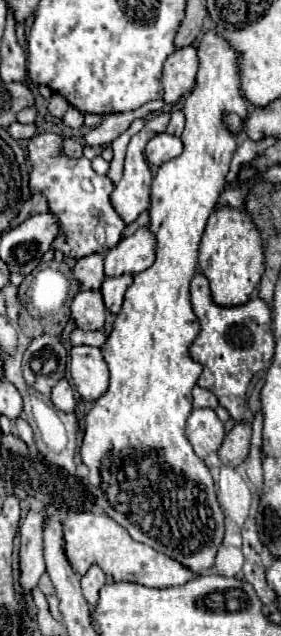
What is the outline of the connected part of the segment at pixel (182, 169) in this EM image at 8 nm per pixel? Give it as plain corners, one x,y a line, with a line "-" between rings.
208,30
198,42
196,86
184,100
184,152
178,158
164,162
152,182
148,228
156,238
156,260
150,268
132,276
134,280
126,290
124,306
116,316
106,344
102,346
102,354
110,370
110,384
108,390
98,400
94,400
90,412
86,414
86,432
80,446
82,462
90,470
90,492
106,516
124,526
134,540
144,542
158,552
170,554
170,558
178,558
184,566
198,574
214,564
216,550
222,546
224,514
216,500
212,474
194,454
184,434
186,418
192,412
190,390
196,386
196,380
202,374
202,364
190,358
188,352
190,344
200,332
200,322
190,302
190,282
196,274
198,248
206,220
224,190
230,160
238,146
238,138
224,122
226,114
240,114
242,120
248,118
248,106
240,90
240,52
232,48
232,44
216,30

